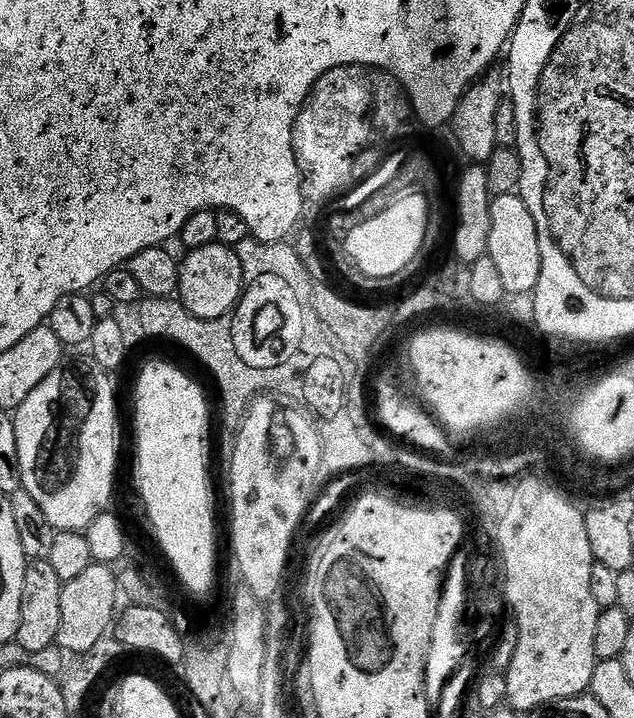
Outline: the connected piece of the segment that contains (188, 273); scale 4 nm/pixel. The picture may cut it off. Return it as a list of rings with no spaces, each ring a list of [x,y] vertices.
[[[217,242],[210,246],[191,249],[187,255],[188,257],[180,260],[180,303],[190,315],[198,319],[225,319],[239,304],[245,289],[242,262],[235,247]]]

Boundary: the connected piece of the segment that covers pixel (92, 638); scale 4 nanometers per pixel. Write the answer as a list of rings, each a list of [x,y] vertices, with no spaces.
[[[93,562],[86,566],[86,570],[82,570],[82,574],[78,574],[78,578],[65,580],[62,590],[62,626],[58,626],[55,647],[64,654],[73,652],[72,656],[76,658],[93,649],[100,639],[113,631],[118,616],[116,596],[118,576],[107,564]]]

